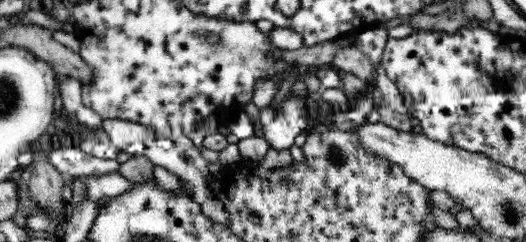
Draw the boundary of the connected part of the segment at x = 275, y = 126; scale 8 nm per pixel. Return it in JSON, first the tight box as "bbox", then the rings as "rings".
{"bbox":[262,96,311,151],"rings":[[[289,96],[282,104],[276,118],[262,127],[263,137],[269,142],[270,149],[287,151],[295,145],[295,137],[306,133],[311,125],[307,123],[305,103],[300,98]]]}

